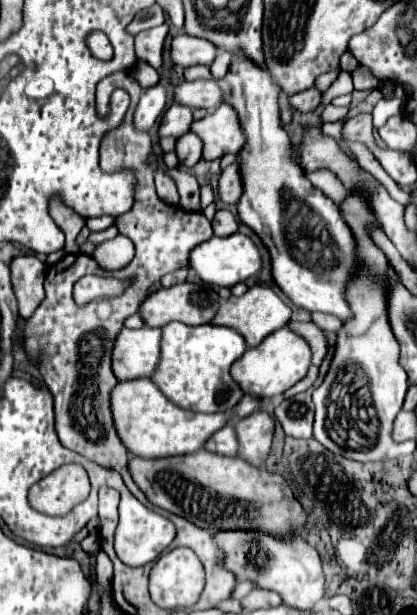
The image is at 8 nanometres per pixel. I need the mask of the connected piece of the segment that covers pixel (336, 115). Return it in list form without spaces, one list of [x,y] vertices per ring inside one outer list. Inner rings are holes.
[[[327,105],[323,115],[321,115],[321,121],[341,121],[345,119],[345,115],[349,113],[349,107],[335,107],[335,105]]]

